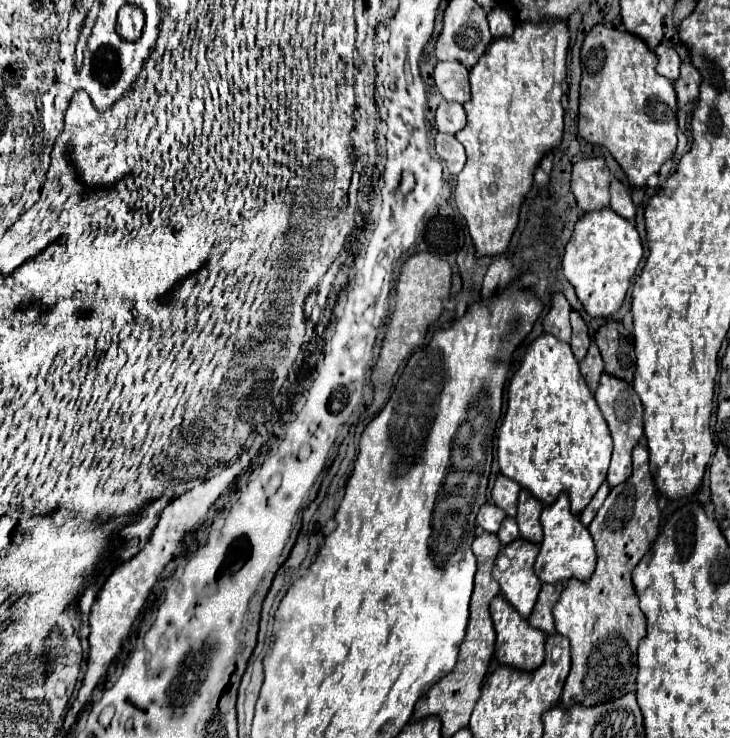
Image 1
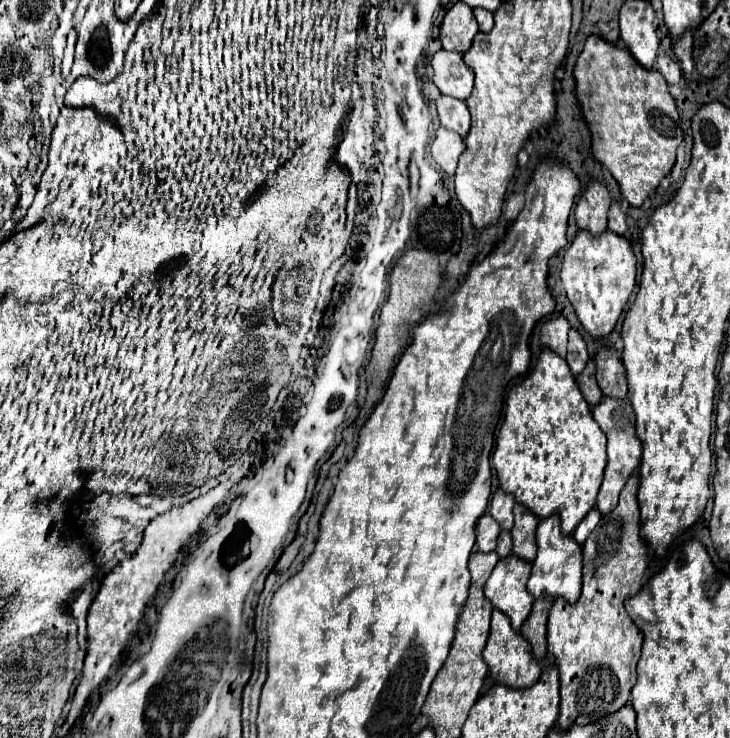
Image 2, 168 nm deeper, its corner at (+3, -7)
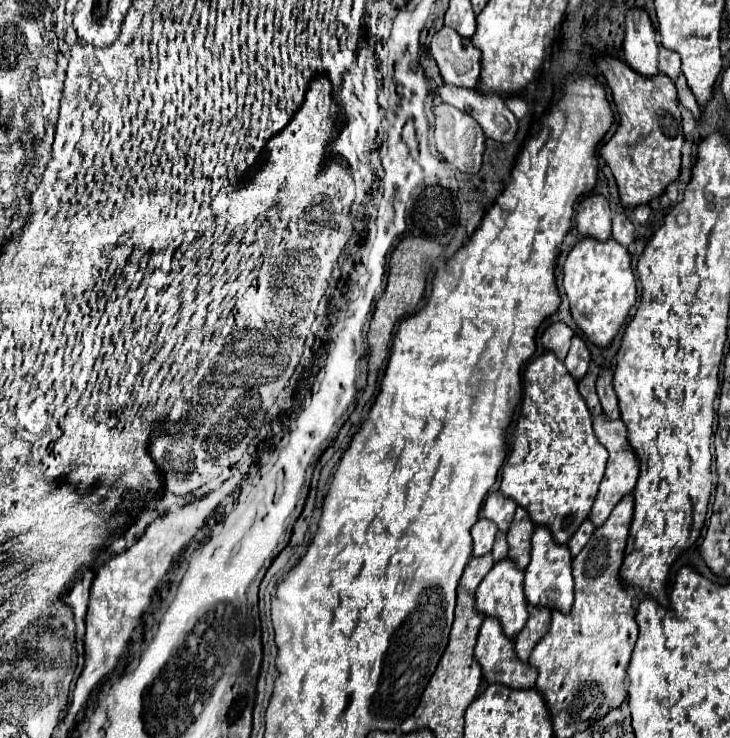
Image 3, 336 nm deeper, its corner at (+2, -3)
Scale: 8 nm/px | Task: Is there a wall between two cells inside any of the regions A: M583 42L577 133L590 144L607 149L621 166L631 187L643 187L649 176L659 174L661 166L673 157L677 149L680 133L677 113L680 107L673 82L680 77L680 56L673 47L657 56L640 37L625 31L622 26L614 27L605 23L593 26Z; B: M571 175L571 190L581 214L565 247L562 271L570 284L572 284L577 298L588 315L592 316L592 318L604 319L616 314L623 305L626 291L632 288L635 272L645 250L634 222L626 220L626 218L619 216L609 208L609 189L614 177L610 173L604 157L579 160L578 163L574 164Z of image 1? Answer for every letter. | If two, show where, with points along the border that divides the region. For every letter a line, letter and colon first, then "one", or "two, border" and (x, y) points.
A: two, border (658, 56), (655, 69), (672, 83)
B: two, border (608, 207), (585, 211), (581, 214)

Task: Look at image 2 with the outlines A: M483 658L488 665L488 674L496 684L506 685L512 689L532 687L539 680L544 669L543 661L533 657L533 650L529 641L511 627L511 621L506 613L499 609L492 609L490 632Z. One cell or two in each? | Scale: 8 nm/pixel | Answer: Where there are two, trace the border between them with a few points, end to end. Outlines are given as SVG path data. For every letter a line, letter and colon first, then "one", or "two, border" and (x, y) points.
A: one

